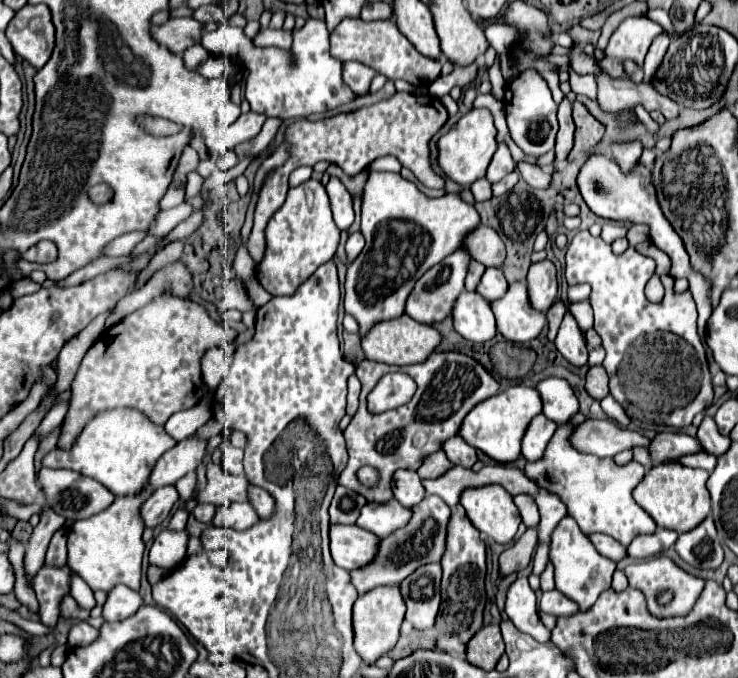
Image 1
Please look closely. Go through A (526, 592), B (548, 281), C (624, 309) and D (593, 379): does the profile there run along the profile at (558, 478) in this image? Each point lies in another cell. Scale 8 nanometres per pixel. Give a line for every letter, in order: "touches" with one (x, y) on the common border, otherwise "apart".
A: apart
B: apart
C: apart
D: apart

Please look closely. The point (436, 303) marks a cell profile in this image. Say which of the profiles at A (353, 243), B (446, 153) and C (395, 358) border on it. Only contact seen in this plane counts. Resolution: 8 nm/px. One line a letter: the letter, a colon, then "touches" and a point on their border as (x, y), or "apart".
A: apart
B: apart
C: touches (416, 320)

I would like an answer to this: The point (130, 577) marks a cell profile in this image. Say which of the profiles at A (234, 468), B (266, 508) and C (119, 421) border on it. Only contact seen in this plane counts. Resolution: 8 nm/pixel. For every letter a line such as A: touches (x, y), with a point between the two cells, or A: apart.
A: apart
B: apart
C: touches (130, 495)

